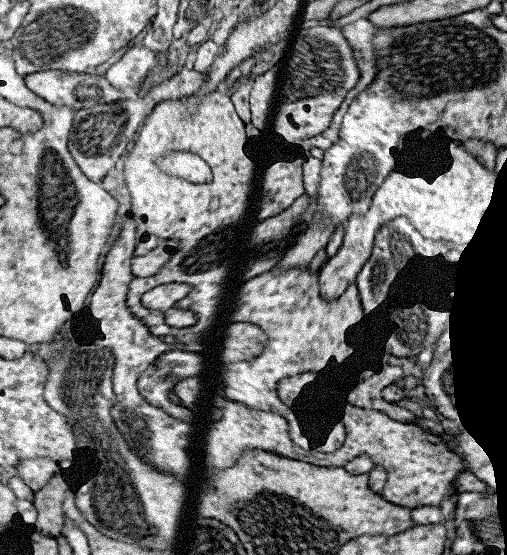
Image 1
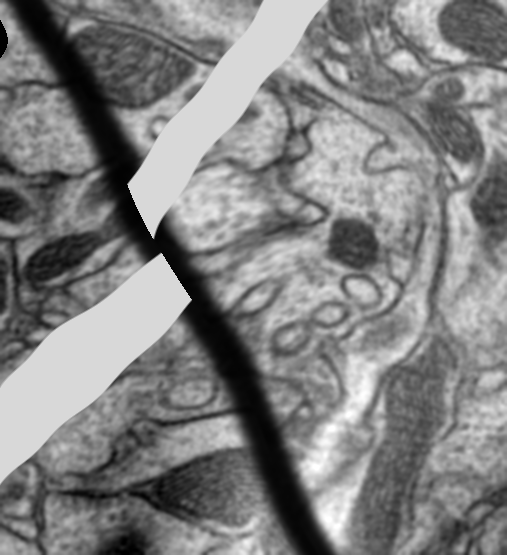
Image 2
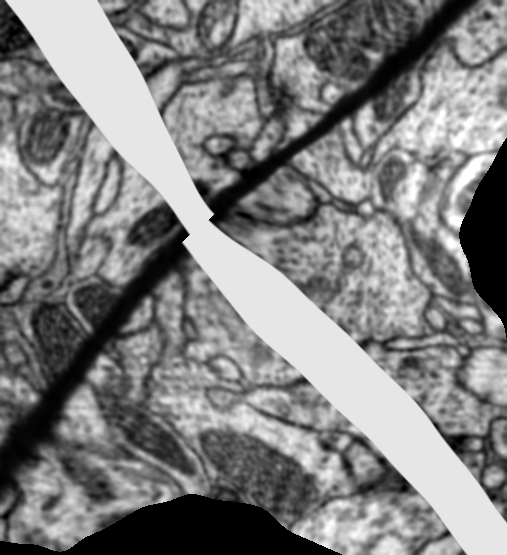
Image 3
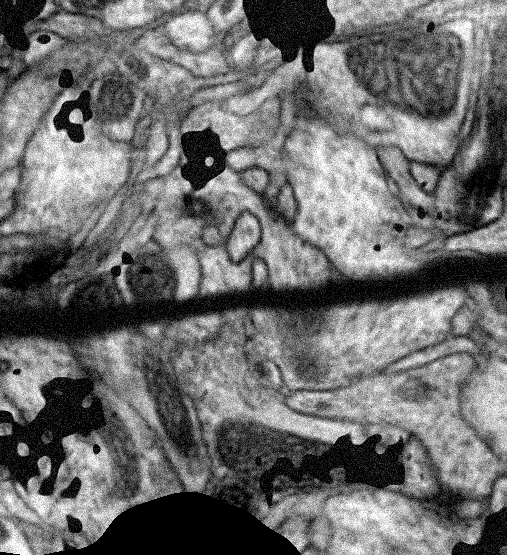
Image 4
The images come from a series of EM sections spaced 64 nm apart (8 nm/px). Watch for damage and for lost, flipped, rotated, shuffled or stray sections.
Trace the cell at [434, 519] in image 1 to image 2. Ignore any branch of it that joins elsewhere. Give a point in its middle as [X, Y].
[72, 484]

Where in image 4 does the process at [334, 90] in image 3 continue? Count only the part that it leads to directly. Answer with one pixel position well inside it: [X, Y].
[374, 118]

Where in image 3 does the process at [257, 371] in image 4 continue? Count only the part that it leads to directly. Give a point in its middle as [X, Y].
[227, 369]

